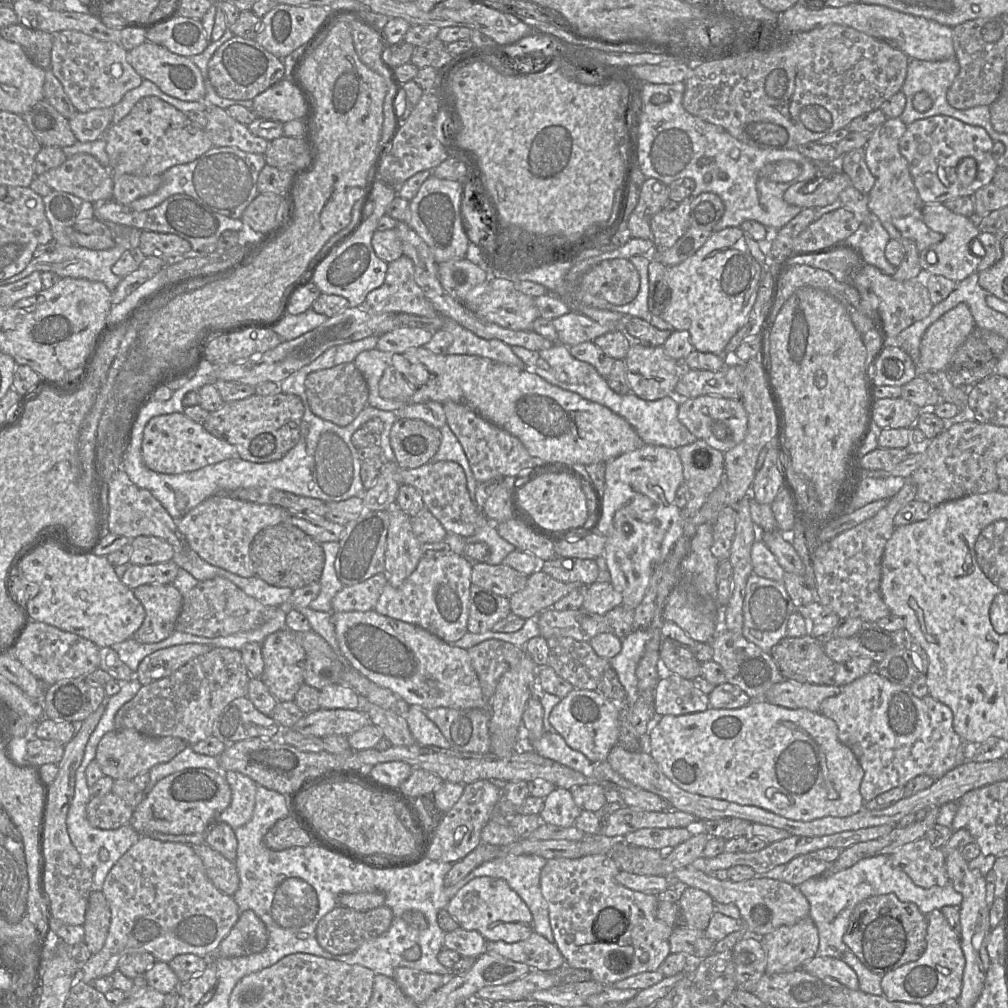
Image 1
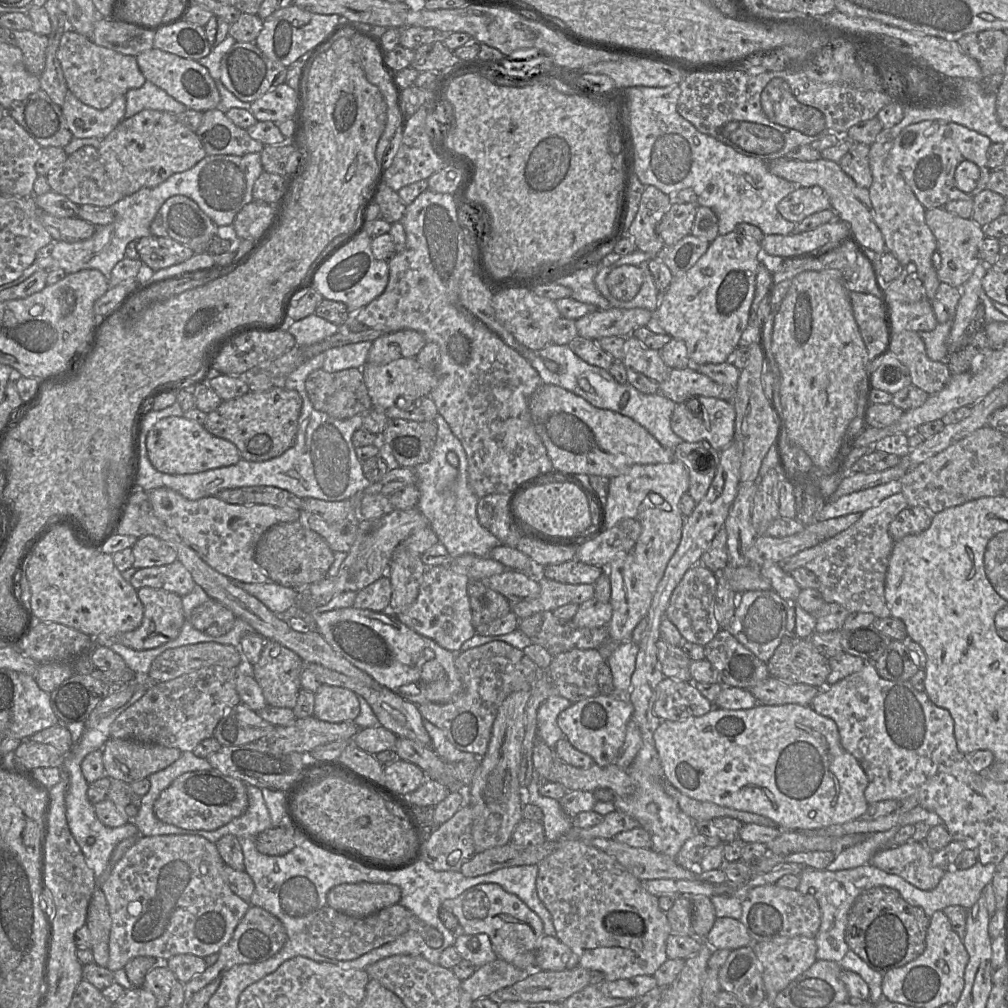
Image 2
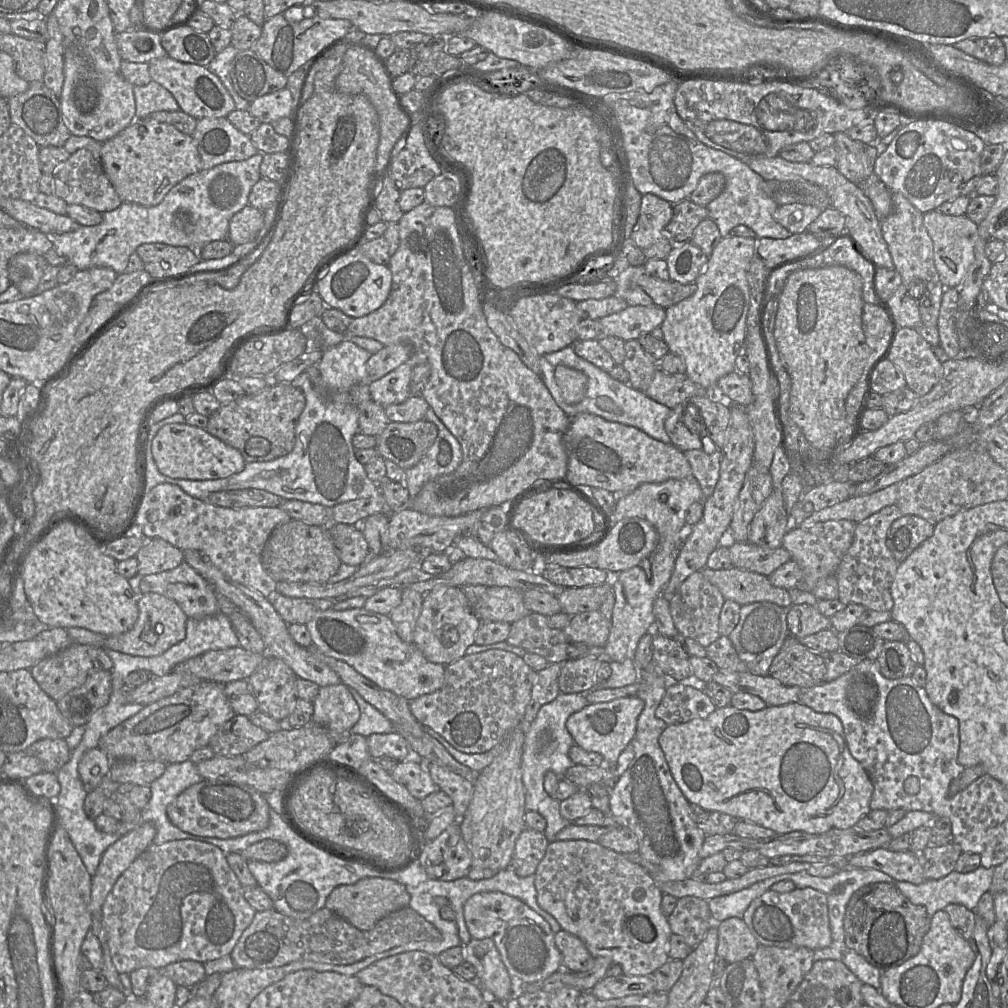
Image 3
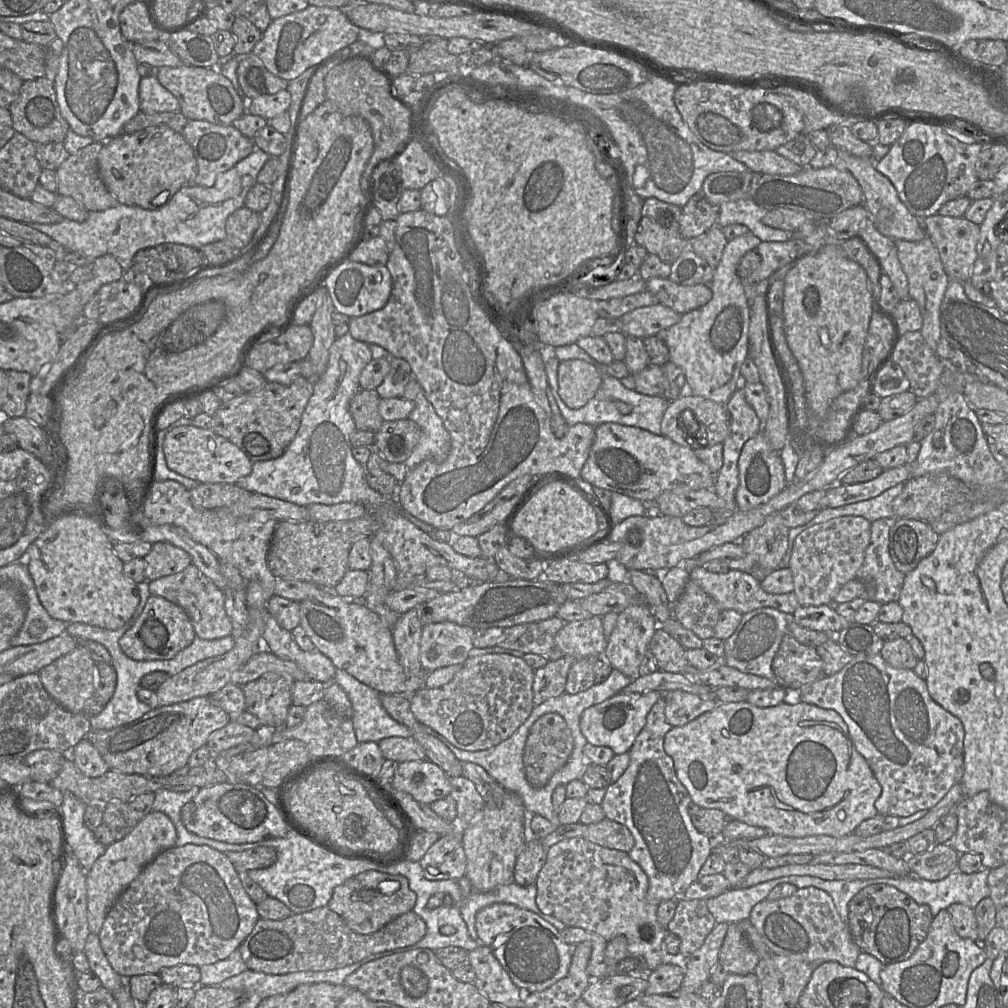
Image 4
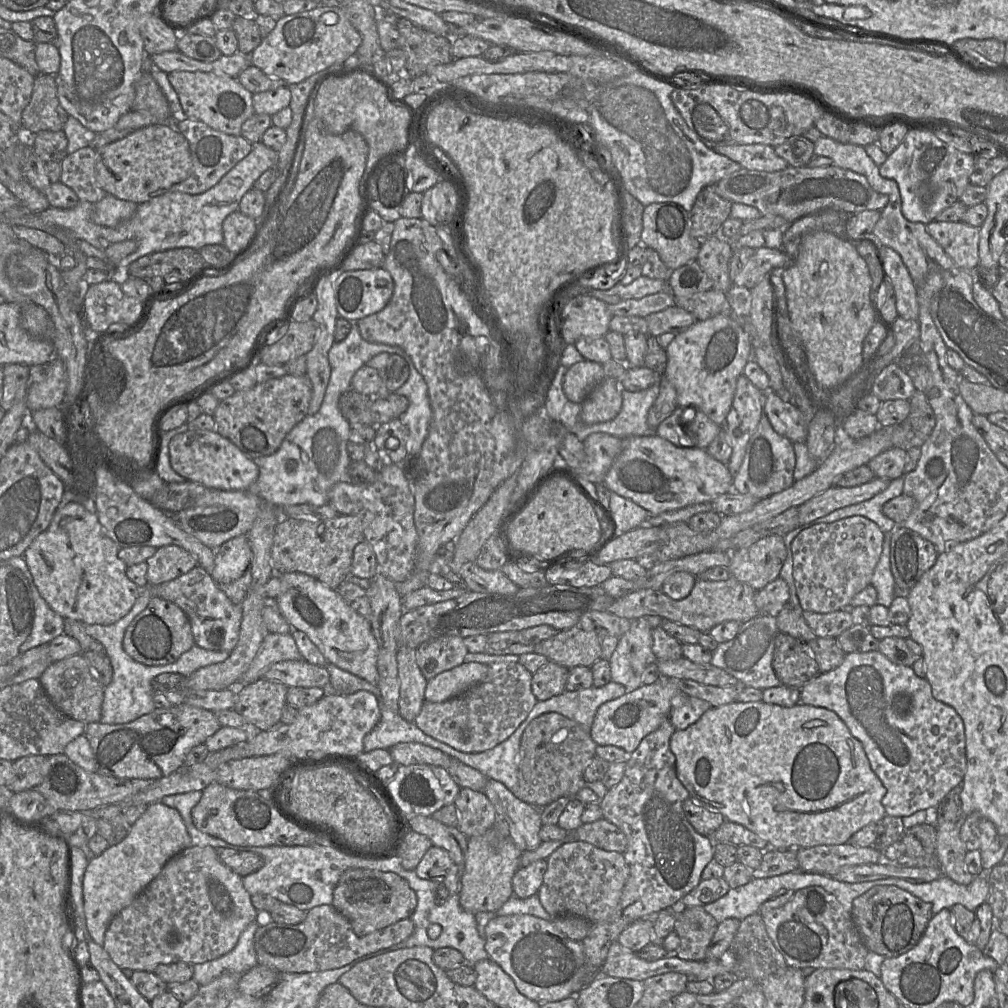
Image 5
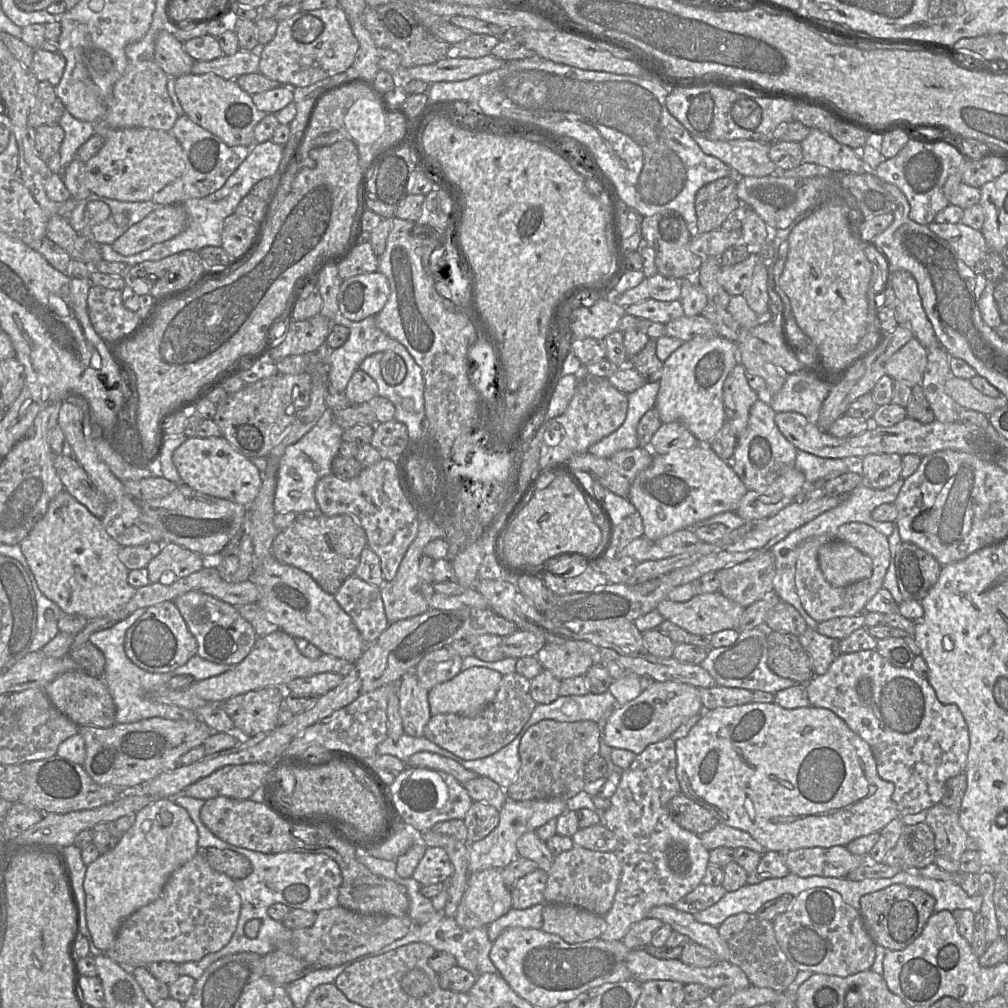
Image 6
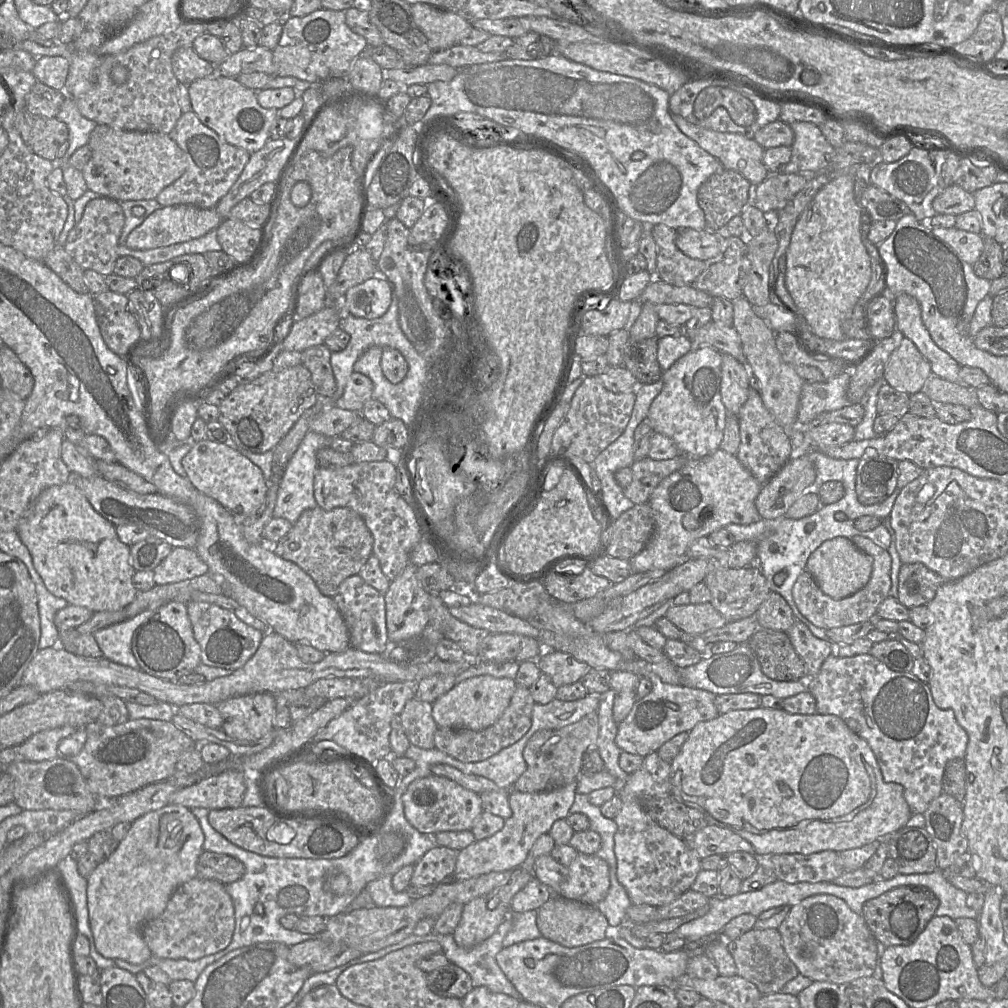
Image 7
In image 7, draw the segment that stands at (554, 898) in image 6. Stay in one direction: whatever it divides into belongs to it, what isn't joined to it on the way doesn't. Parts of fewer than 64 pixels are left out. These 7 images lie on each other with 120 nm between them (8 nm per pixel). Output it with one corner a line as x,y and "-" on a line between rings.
579,853
567,868
568,877
554,894
592,906
606,897
610,877
609,866
603,859

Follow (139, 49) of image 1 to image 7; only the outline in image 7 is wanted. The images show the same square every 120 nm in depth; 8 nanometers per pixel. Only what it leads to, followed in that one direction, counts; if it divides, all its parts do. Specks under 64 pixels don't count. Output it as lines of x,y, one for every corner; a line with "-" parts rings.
217,73
195,80
187,88
192,112
222,140
248,153
254,153
270,138
270,128
278,117
279,109
263,108
256,99
257,92
240,84
236,78

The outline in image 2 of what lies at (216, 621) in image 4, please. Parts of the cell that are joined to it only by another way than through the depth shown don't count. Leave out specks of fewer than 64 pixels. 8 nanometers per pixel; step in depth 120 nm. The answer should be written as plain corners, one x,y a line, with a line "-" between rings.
179,561
165,566
138,569
129,583
136,590
144,587
163,589
180,597
191,593
196,585
191,574

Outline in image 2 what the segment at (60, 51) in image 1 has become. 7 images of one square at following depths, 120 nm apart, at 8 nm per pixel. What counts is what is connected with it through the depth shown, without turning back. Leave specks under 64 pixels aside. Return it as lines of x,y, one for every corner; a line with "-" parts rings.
67,29
60,40
59,60
68,90
82,103
95,109
107,108
118,96
140,88
146,81
136,57
96,45
89,38

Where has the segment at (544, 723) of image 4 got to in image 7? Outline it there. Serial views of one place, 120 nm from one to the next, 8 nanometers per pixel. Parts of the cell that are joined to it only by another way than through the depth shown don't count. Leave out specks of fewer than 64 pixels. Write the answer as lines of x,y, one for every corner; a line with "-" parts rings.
592,712
581,720
558,730
539,730
527,742
523,750
526,770
513,789
523,793
540,793
577,782
582,773
582,759
586,753
597,750
599,735
598,712

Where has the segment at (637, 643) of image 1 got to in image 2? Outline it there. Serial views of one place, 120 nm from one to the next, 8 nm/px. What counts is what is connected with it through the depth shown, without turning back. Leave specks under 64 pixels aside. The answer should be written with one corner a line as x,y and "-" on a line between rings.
632,640
614,644
614,650
606,661
612,672
615,691
629,692
638,651
639,645

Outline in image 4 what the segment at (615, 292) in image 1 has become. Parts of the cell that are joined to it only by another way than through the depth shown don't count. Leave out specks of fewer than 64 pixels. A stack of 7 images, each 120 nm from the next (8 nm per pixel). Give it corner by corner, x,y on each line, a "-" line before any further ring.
650,278
646,281
646,291
652,293
662,304
680,315
698,309
712,298
709,285
696,284
684,286
669,278

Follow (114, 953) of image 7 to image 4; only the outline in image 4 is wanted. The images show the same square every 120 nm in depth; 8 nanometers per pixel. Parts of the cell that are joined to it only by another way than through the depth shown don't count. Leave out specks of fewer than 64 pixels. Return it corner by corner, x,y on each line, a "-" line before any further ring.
150,811
123,839
114,841
86,872
87,916
90,932
99,934
112,905
143,868
160,853
175,846
177,831
163,812

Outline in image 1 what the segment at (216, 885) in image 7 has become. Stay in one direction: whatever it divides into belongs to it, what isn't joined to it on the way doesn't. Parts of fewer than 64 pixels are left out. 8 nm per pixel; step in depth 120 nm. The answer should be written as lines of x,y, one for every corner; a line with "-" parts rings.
141,836
139,841
131,846
129,850
122,855
121,858
119,858
119,860
114,864
106,876
102,891
110,907
111,920
103,948
98,953
92,954
88,961
79,965
78,979
81,979
87,984
92,984
95,979
102,976
112,975
115,970
118,970
117,968
120,959
128,954
133,953
151,953
157,961
166,963
169,963
175,956
179,954
191,953
206,958
208,966
208,957
211,955
210,953
214,952
218,948
221,941
229,934
231,929
237,923
241,914
239,907
234,901
233,897
217,889
207,877
204,865
200,857
194,852
192,845
181,842
161,841
148,836

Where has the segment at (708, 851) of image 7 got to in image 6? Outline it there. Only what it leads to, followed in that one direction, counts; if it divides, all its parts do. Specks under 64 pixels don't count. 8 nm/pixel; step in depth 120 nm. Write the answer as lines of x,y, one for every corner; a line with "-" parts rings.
718,823
714,828
701,834
699,837
702,845
708,851
721,846
733,849
744,847
753,850
760,855
763,855
767,851
765,847
749,833
723,823

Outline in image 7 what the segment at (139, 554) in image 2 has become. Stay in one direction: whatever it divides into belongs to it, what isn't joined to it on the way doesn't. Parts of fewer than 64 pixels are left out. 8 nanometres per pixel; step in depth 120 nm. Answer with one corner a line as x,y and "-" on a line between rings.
177,547
155,567
153,579
156,585
171,584
204,575
208,570
194,548

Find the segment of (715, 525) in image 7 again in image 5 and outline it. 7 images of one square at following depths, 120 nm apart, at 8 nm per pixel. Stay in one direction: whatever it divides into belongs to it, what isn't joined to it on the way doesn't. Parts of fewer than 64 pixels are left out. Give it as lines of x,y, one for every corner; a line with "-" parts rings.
631,436
622,440
622,451
615,458
603,484
616,494
638,504
650,516
677,510
689,505
712,501
718,495
732,489
734,475
728,466
711,457
706,449
677,447
669,441
655,436

